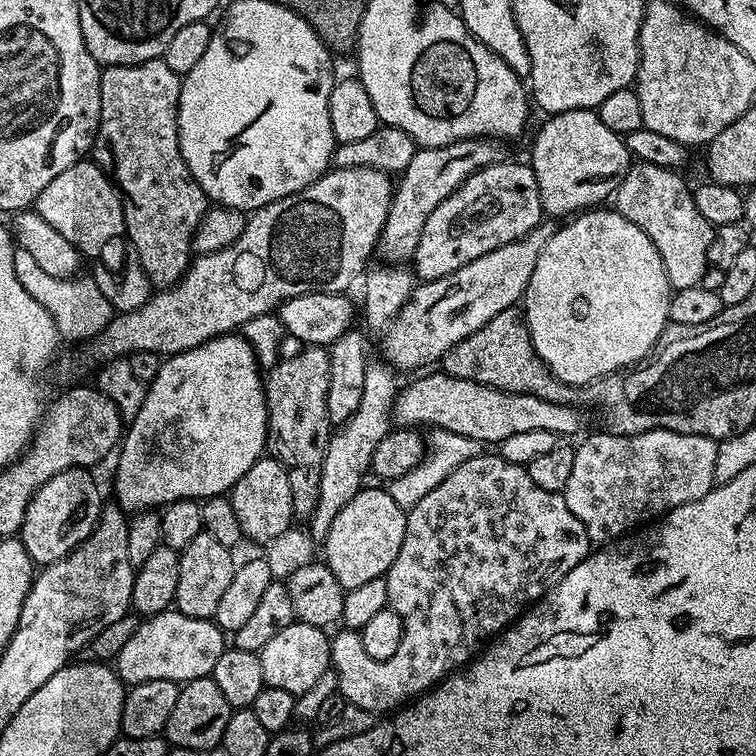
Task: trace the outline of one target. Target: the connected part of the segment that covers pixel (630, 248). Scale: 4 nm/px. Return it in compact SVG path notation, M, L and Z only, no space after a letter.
M585 210L575 218L569 219L565 223L569 223L565 228L563 226L557 227L554 238L550 238L550 242L546 242L546 246L538 254L534 274L530 274L530 282L526 286L522 301L524 323L528 325L528 333L534 342L534 350L538 354L538 358L542 358L542 362L562 382L577 386L590 384L594 380L599 380L601 376L609 376L612 372L627 369L629 366L643 361L656 345L656 339L662 334L662 330L667 328L670 323L668 307L672 301L674 289L668 283L666 266L662 262L654 242L650 242L650 238L646 238L646 234L642 234L642 230L638 230L638 226L634 226L634 222L622 218L620 212L615 210L600 211L604 210Z

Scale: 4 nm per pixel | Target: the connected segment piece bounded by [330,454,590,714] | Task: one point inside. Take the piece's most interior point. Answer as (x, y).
(487, 542)

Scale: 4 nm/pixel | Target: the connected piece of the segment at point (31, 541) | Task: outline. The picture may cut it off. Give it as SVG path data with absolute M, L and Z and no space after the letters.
M87 468L62 470L62 474L54 474L54 478L30 498L18 539L22 546L26 546L26 554L30 554L33 565L53 564L66 558L66 554L74 551L95 530L100 521L102 503L100 488L92 474Z

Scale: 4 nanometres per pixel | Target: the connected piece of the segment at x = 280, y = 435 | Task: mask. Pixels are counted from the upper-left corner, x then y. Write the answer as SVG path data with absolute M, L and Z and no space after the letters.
M305 346L296 357L286 358L285 360L280 359L274 367L267 369L264 381L264 393L266 394L266 406L268 407L268 443L266 452L271 459L276 460L286 470L290 482L290 494L292 495L292 510L297 517L311 517L314 506L318 506L318 482L322 482L322 462L326 458L328 437L330 435L330 421L326 410L326 386L330 386L330 358L328 357L328 348L324 346Z

